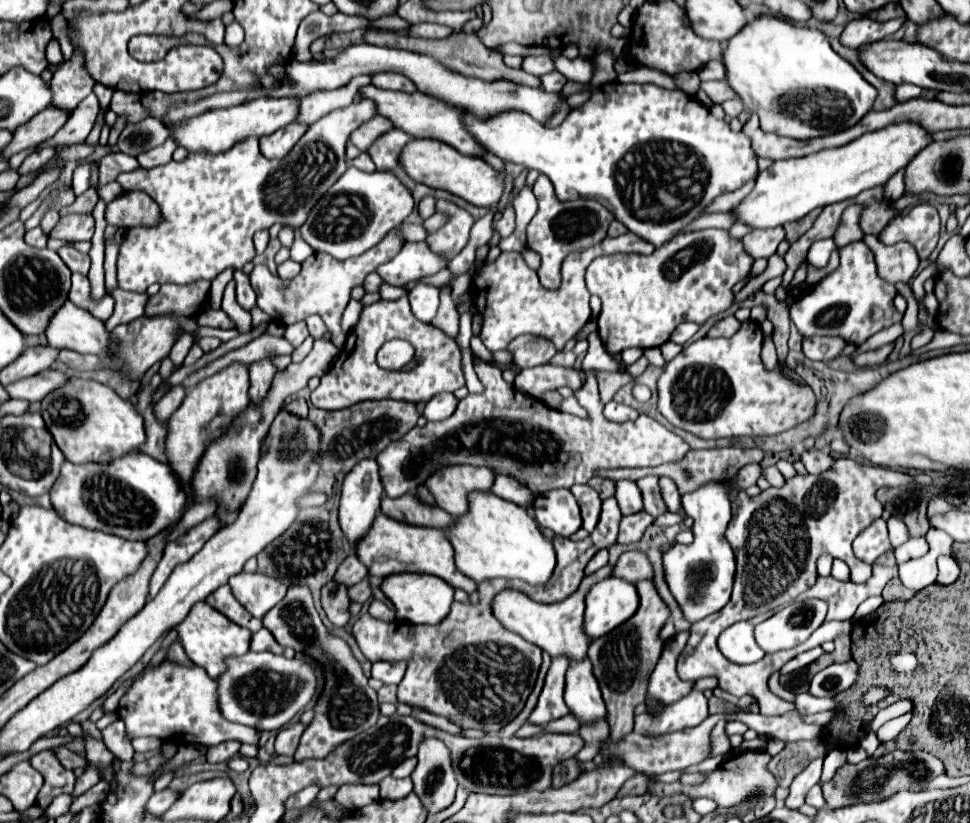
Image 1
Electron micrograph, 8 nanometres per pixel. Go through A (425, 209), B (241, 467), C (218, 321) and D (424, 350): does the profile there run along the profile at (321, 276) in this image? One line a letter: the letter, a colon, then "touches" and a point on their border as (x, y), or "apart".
A: apart
B: touches (333, 343)
C: apart
D: touches (344, 341)

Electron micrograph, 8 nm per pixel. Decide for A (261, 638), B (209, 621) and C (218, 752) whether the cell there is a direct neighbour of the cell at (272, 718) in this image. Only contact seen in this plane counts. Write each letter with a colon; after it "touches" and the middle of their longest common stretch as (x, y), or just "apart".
A: touches (268, 651)
B: touches (229, 658)
C: apart

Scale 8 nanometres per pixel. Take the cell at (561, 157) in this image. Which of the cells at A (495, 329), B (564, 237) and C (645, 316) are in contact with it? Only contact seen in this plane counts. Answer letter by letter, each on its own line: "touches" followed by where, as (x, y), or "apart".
A: touches (643, 238)
B: touches (577, 198)
C: touches (668, 239)

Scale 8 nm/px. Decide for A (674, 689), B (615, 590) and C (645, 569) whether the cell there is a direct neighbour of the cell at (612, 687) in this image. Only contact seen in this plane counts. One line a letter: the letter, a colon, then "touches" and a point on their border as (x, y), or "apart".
A: touches (652, 671)
B: touches (627, 620)
C: touches (641, 580)

